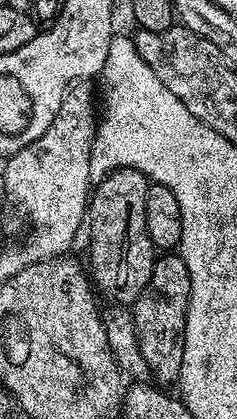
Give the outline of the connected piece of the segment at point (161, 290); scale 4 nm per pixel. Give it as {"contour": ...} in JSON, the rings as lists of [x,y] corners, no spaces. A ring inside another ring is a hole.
{"contour":[[[166,252],[155,257],[152,276],[144,292],[140,292],[140,296],[132,303],[138,347],[146,361],[149,377],[155,383],[174,384],[180,376],[180,368],[184,364],[184,332],[191,292],[188,264],[182,259],[181,253]]]}

